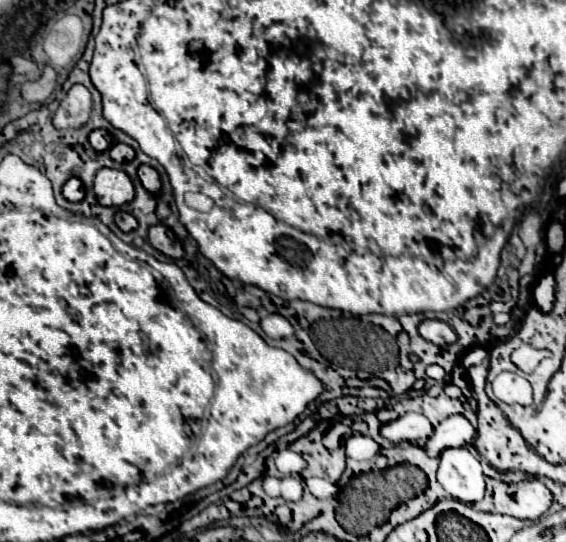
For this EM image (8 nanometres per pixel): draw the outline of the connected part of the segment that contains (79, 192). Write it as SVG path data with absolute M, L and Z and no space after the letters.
M76 177L68 179L66 185L64 185L62 195L64 195L68 201L74 201L74 203L76 203L76 201L82 201L82 199L84 199L84 185L82 185L82 181L76 179Z

